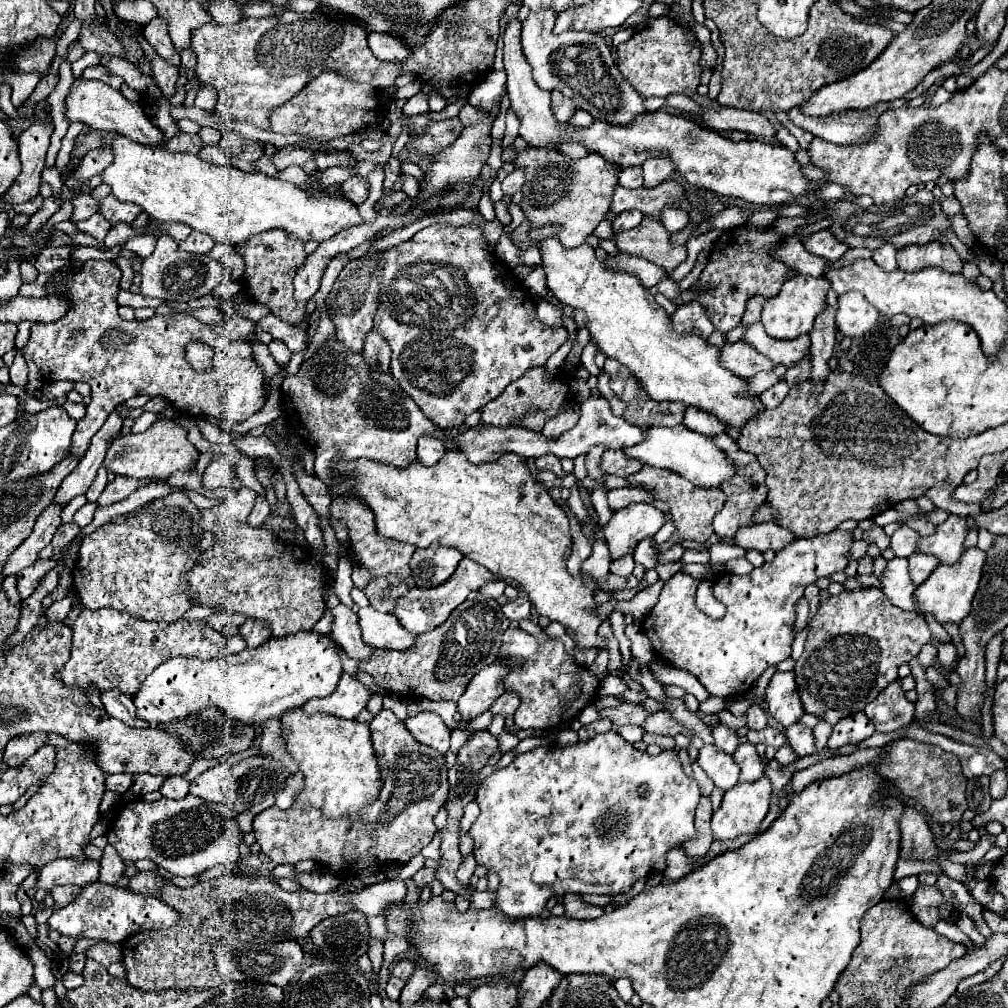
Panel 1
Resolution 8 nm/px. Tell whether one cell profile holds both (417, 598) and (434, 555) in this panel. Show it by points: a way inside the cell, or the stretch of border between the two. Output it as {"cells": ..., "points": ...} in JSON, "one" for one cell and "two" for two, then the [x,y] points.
{"cells":"two","points":[[415,586],[419,588],[434,588],[442,585],[442,583],[449,580],[452,573],[457,569],[458,563],[465,556]]}

